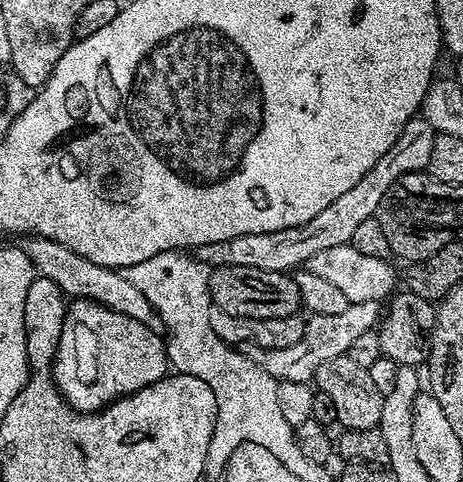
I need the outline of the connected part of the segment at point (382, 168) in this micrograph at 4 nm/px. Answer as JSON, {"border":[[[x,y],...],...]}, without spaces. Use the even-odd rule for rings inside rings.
{"border":[[[421,115],[414,116],[403,126],[403,134],[399,134],[395,146],[391,146],[391,150],[387,150],[387,154],[383,154],[383,158],[379,158],[379,162],[375,162],[375,166],[371,166],[371,170],[367,170],[367,174],[363,174],[363,178],[359,178],[351,190],[339,194],[339,198],[335,198],[327,210],[315,214],[311,222],[303,222],[303,226],[291,226],[287,230],[271,230],[267,234],[239,234],[239,238],[207,242],[196,249],[197,259],[208,264],[210,269],[251,266],[251,270],[292,273],[308,265],[315,254],[331,250],[331,246],[352,244],[355,230],[362,222],[367,222],[367,218],[376,216],[379,202],[383,202],[383,194],[387,194],[389,187],[400,176],[428,169],[434,135],[432,126]]]}

